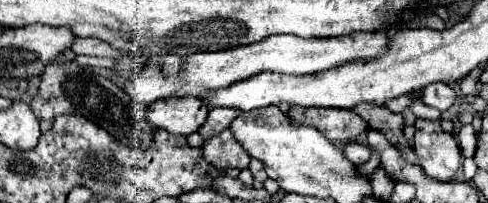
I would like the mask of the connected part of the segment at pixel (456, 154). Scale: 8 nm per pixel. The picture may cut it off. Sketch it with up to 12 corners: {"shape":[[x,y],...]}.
{"shape":[[417,118],[413,152],[429,178],[451,182],[461,166],[457,144],[439,122]]}

